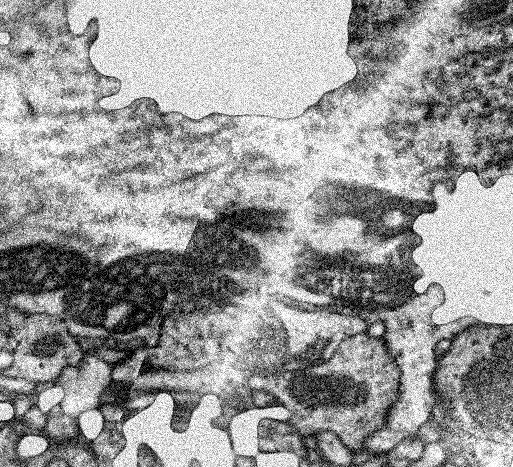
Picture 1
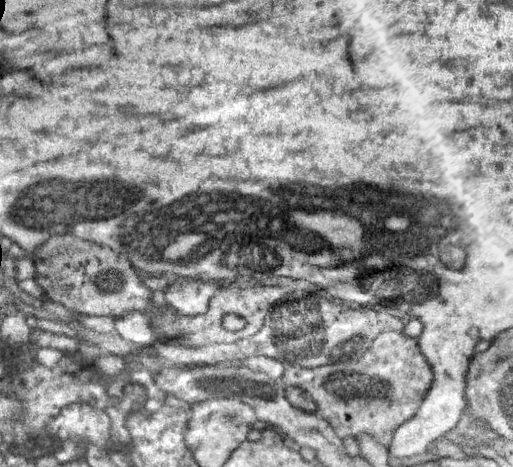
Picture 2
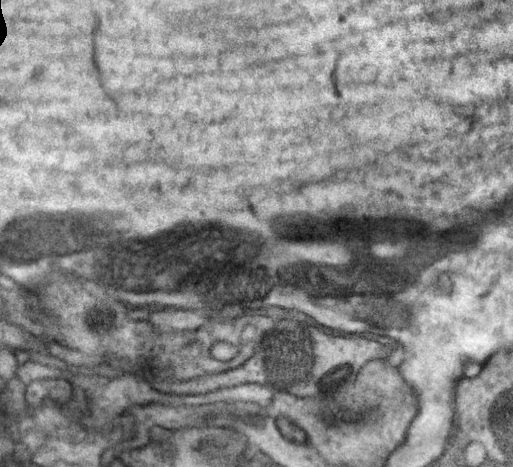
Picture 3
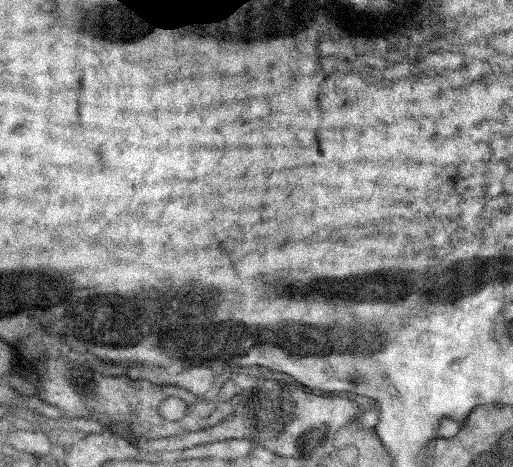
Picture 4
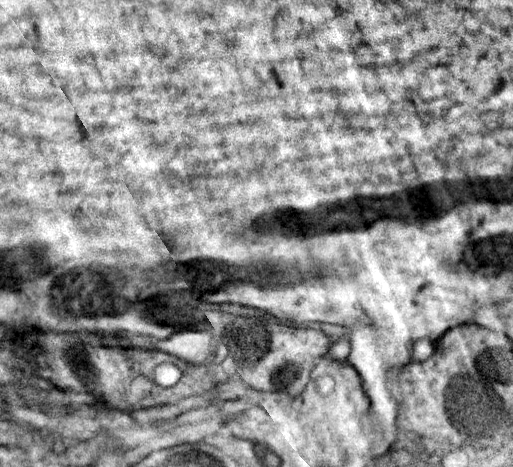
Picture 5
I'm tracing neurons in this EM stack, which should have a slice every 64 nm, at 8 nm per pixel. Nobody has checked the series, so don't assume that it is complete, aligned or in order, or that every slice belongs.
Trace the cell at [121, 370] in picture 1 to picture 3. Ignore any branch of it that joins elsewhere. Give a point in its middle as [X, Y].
[167, 320]

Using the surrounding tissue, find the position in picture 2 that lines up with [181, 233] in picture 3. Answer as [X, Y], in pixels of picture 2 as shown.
[193, 203]

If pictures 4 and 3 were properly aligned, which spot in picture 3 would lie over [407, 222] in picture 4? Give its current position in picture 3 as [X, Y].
[426, 162]

